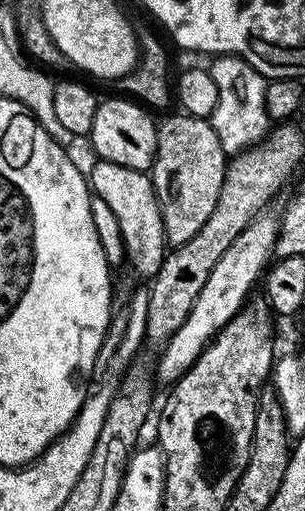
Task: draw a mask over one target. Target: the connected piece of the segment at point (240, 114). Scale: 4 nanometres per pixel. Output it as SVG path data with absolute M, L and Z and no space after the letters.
M216 55L211 58L210 72L218 83L218 107L210 118L225 154L235 155L264 140L270 132L266 103L268 81L246 59L239 55Z

